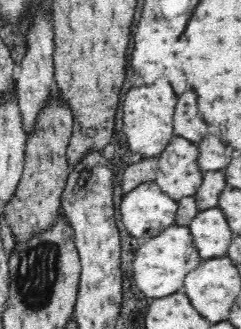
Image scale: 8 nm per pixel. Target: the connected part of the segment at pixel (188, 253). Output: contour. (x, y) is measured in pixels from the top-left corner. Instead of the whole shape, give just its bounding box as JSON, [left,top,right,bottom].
[133,224,200,297]

